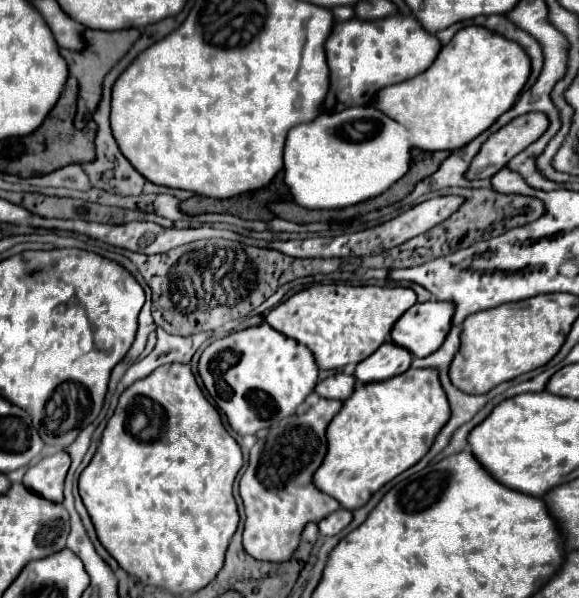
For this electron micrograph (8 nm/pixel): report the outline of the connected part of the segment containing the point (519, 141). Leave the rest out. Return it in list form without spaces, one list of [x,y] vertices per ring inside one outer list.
[[[526,113],[506,127],[498,129],[490,139],[482,145],[480,153],[474,157],[466,177],[472,179],[490,179],[500,169],[508,165],[508,161],[524,151],[530,143],[534,143],[546,129],[550,121],[544,113]]]

